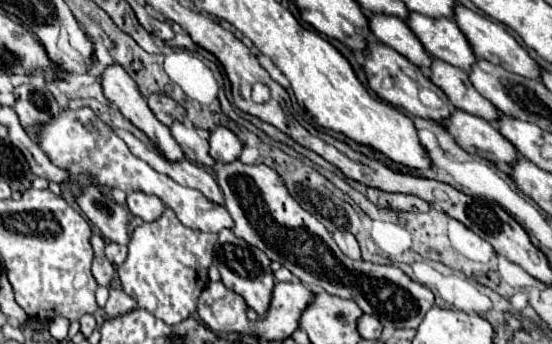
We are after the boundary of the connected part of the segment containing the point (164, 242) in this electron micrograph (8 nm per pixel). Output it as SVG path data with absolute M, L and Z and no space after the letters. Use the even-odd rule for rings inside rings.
M166 209L154 223L144 223L132 233L128 257L118 267L122 291L142 309L162 319L166 325L178 325L196 311L198 297L208 283L208 265L218 235L204 235L176 221L172 209Z

